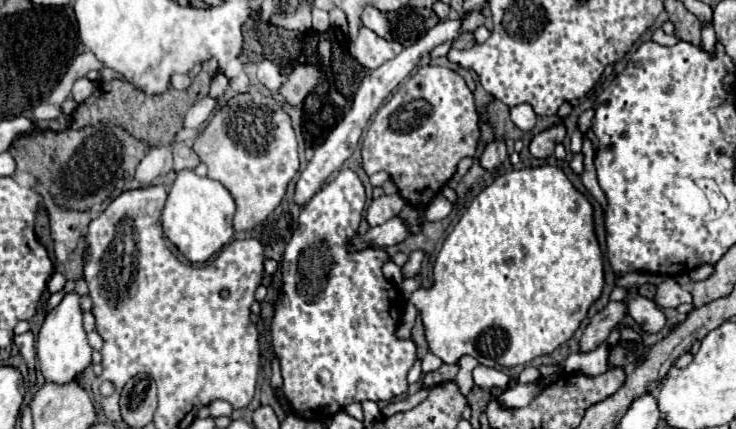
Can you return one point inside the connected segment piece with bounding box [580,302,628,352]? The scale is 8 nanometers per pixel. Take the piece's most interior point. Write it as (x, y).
(604, 322)

